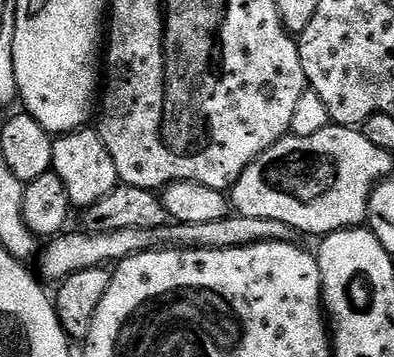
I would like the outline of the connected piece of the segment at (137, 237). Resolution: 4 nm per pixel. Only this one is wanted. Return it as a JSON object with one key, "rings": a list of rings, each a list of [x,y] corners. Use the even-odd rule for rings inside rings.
{"rings":[[[230,213],[222,221],[198,221],[197,223],[173,222],[172,227],[164,225],[147,225],[134,229],[114,229],[110,233],[94,233],[83,229],[65,230],[63,233],[49,238],[39,252],[40,271],[48,279],[63,281],[82,269],[94,269],[105,265],[115,265],[121,259],[129,259],[142,251],[157,249],[195,249],[197,251],[213,251],[214,249],[230,249],[231,247],[249,247],[252,243],[269,241],[288,241],[294,232],[285,223],[262,217],[248,217]]]}

